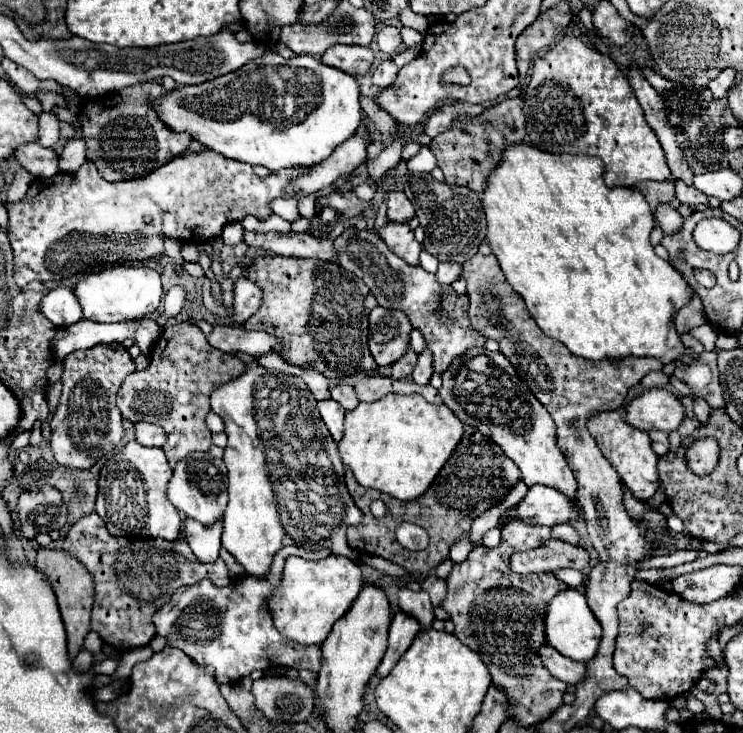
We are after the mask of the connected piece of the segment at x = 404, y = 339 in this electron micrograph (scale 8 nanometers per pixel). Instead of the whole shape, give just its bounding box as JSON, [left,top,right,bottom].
[368,307,412,367]

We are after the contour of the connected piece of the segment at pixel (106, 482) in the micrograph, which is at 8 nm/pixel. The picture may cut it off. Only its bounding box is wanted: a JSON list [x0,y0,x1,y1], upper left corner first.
[96,441,180,541]

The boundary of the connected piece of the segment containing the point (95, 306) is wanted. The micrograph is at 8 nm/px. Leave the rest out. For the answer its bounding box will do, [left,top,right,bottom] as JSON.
[72,265,162,323]

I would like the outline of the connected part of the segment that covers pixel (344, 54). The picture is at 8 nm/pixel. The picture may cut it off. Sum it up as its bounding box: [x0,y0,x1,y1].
[322,45,374,77]

